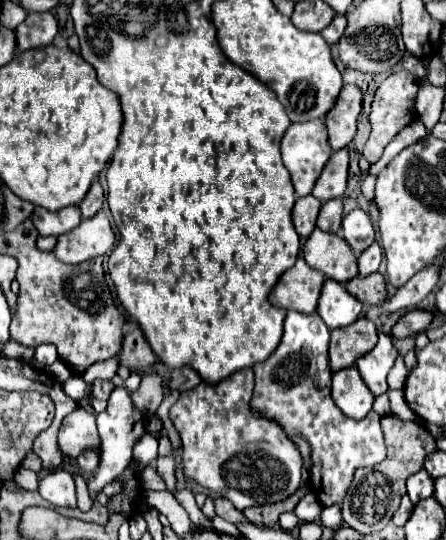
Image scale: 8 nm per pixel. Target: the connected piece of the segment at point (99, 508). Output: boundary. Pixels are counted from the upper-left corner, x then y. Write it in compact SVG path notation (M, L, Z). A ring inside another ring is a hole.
M94 502L94 506L88 512L80 512L76 508L76 518L88 520L88 522L96 522L96 524L106 524L108 522L108 510L100 502Z

